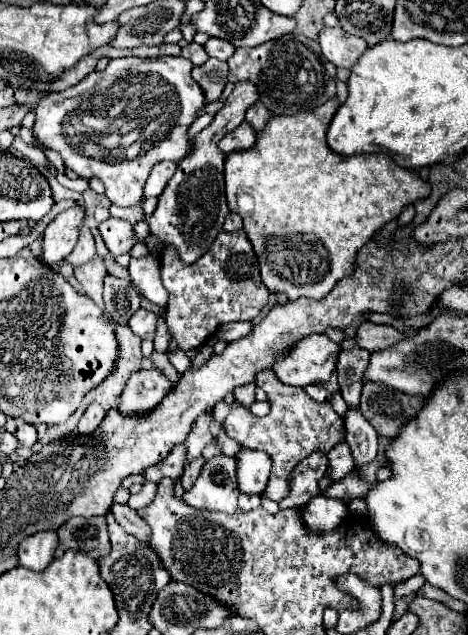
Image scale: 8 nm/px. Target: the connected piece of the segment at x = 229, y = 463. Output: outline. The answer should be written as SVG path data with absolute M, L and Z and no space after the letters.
M216 455L204 463L194 487L182 499L194 509L234 513L238 509L238 495L236 457Z

